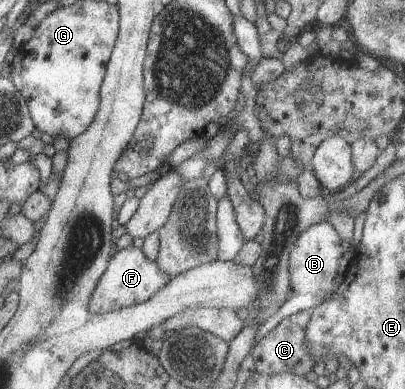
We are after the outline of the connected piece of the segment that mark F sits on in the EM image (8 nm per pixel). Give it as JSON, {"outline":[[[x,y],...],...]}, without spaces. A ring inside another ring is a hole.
{"outline":[[[133,246],[118,249],[91,296],[90,310],[92,313],[110,313],[144,303],[152,299],[152,296],[155,296],[163,287],[167,287],[171,280],[172,277],[155,261],[150,260],[142,249]]]}

